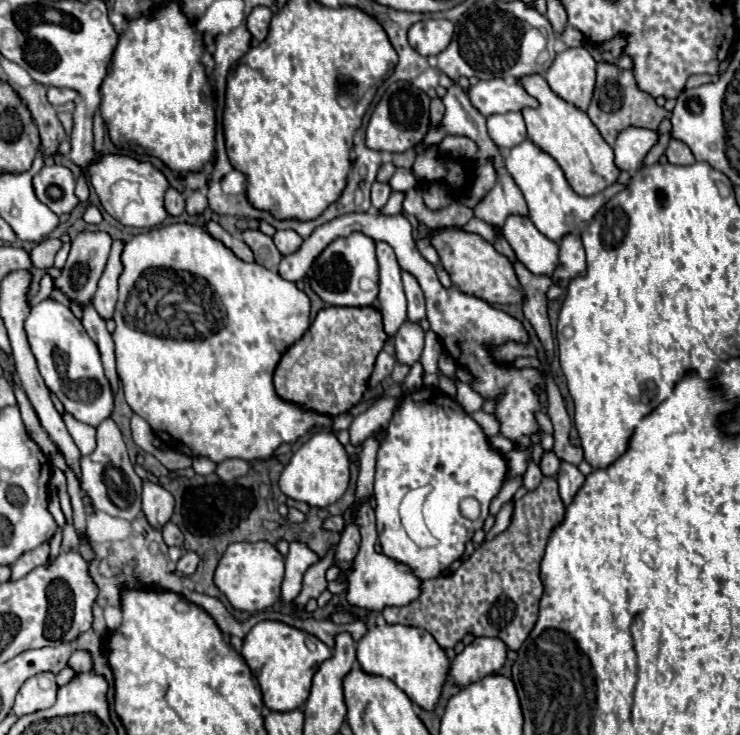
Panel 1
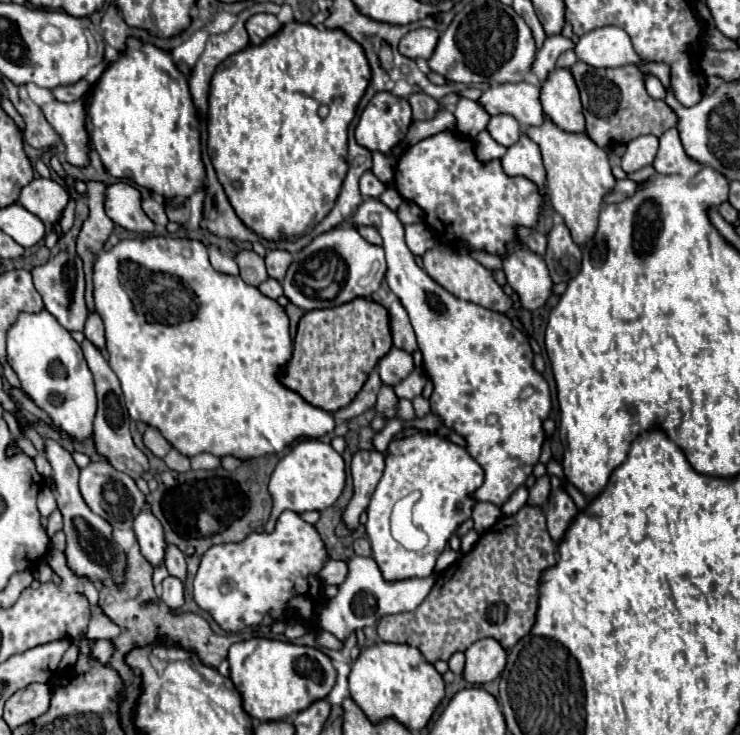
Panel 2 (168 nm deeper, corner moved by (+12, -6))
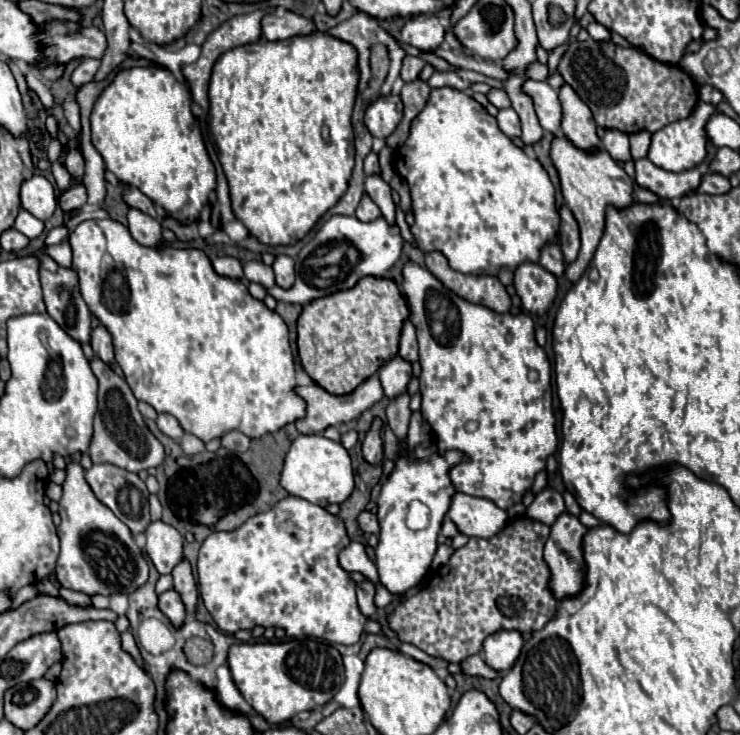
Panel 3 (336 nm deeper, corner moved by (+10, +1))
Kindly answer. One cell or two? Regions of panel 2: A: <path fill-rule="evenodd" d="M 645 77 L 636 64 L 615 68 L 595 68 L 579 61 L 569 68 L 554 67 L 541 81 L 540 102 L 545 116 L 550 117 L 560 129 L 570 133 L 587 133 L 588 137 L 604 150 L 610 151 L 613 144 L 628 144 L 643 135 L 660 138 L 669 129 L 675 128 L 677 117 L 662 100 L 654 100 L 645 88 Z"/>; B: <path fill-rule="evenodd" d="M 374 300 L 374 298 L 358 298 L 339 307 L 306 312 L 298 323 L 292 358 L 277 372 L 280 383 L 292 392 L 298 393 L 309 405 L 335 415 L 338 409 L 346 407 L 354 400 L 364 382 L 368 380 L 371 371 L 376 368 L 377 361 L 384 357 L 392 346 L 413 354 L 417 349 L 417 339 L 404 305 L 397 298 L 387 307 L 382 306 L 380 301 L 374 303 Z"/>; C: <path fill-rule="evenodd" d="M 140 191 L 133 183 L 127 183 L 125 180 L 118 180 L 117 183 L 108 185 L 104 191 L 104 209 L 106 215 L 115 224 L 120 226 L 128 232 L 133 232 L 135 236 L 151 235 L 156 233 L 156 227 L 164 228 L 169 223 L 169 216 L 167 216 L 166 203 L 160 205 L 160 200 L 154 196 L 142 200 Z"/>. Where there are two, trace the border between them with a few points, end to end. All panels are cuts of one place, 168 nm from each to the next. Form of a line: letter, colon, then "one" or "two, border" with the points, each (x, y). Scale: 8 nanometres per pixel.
A: two, border (569, 68), (579, 92), (585, 131)
B: two, border (386, 307), (389, 333), (393, 345)
C: two, border (142, 200), (141, 208), (143, 212), (156, 226)

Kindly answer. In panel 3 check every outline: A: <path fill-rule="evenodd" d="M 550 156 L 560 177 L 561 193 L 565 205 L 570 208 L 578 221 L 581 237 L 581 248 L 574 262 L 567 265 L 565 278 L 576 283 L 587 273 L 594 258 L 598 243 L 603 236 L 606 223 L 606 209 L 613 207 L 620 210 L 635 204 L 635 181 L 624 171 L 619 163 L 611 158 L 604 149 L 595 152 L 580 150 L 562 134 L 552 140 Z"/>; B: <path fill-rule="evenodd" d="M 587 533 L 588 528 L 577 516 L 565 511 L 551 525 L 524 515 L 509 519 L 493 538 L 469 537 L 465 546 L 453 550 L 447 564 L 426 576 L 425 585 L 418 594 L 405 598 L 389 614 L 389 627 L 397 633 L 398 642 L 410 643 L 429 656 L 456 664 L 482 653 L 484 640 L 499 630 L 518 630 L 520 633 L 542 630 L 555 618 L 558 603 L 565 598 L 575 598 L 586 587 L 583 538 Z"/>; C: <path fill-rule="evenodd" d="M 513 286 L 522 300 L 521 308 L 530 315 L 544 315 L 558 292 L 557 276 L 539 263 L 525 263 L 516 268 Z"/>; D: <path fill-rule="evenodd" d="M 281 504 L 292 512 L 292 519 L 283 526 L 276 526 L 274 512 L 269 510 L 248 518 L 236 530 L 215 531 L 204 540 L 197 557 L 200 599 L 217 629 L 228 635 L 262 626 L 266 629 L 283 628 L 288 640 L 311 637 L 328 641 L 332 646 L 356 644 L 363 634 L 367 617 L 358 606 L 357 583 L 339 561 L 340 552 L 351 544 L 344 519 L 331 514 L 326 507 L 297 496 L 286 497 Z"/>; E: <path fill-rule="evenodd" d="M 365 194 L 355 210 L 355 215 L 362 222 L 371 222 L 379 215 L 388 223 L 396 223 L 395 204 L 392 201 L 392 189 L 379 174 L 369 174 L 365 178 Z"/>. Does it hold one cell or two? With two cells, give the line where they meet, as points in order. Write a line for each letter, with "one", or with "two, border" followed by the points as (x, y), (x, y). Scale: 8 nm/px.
A: one
B: two, border (551, 525), (542, 556), (549, 574), (547, 589), (557, 603)
C: one
D: one
E: two, border (365, 193), (369, 195), (381, 214)

